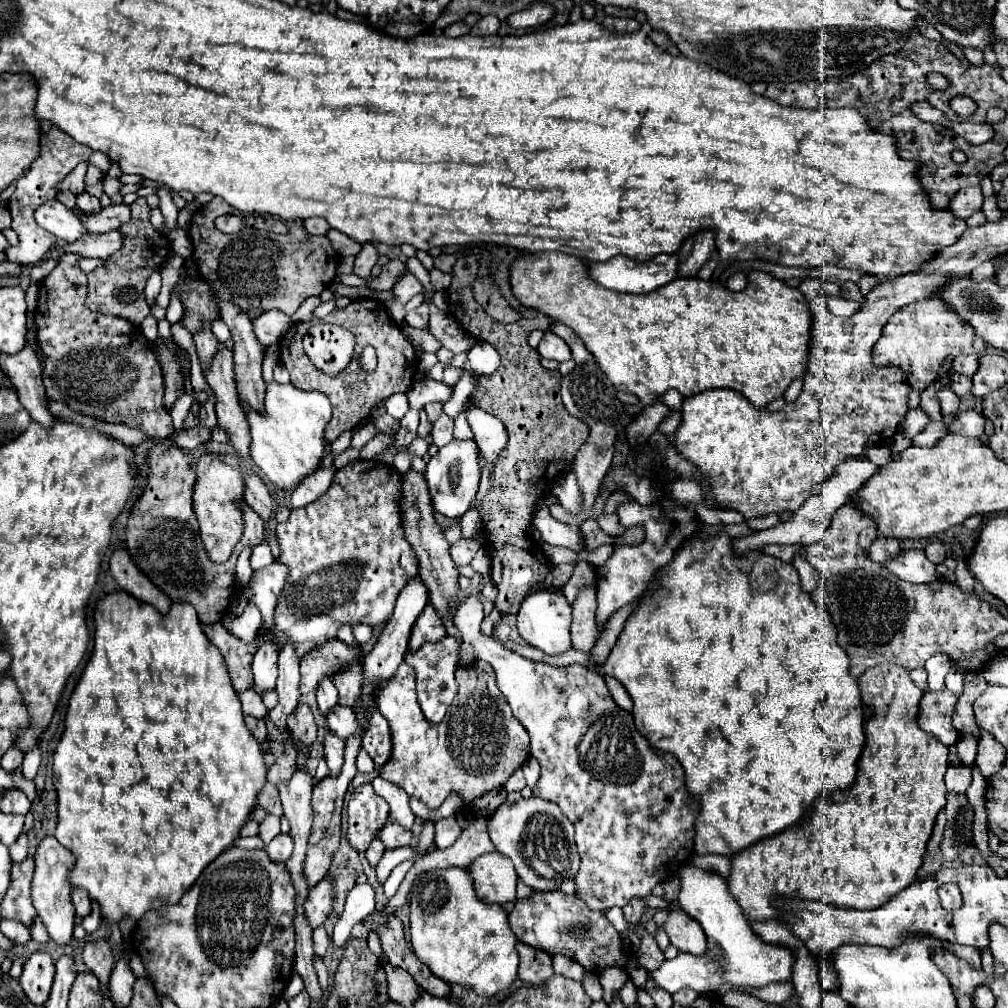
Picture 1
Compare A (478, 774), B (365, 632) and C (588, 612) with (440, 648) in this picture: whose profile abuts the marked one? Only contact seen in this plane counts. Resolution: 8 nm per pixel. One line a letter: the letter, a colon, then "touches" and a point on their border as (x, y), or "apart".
A: touches (416, 693)
B: apart
C: apart

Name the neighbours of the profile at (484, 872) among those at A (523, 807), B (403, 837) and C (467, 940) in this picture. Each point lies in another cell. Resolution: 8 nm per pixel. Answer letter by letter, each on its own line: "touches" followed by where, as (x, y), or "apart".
A: touches (511, 861)
B: apart
C: touches (477, 894)

